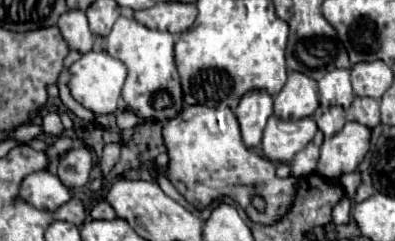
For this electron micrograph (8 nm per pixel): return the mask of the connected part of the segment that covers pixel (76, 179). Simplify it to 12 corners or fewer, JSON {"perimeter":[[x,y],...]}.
{"perimeter":[[89,147],[59,157],[57,175],[71,189],[89,183]]}

